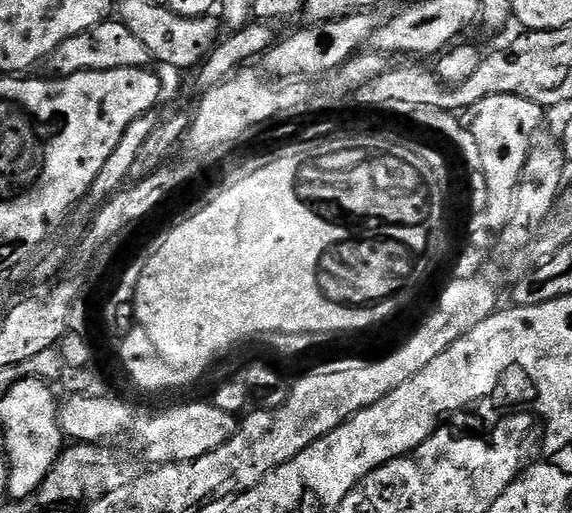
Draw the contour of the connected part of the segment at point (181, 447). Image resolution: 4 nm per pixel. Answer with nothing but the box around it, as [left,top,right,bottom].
[136,402,238,465]

